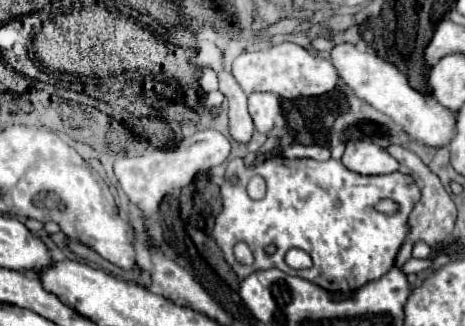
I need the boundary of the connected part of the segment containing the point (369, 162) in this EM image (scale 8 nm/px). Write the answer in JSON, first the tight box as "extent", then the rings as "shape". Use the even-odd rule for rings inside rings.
{"extent":[342,139,398,175],"shape":[[[350,139],[342,155],[342,163],[360,175],[386,175],[398,171],[398,161],[378,143],[370,139]]]}

